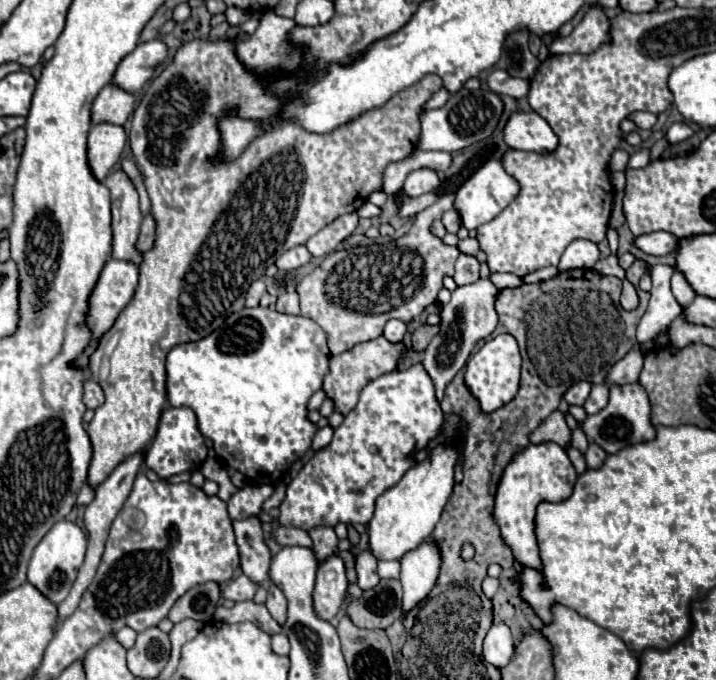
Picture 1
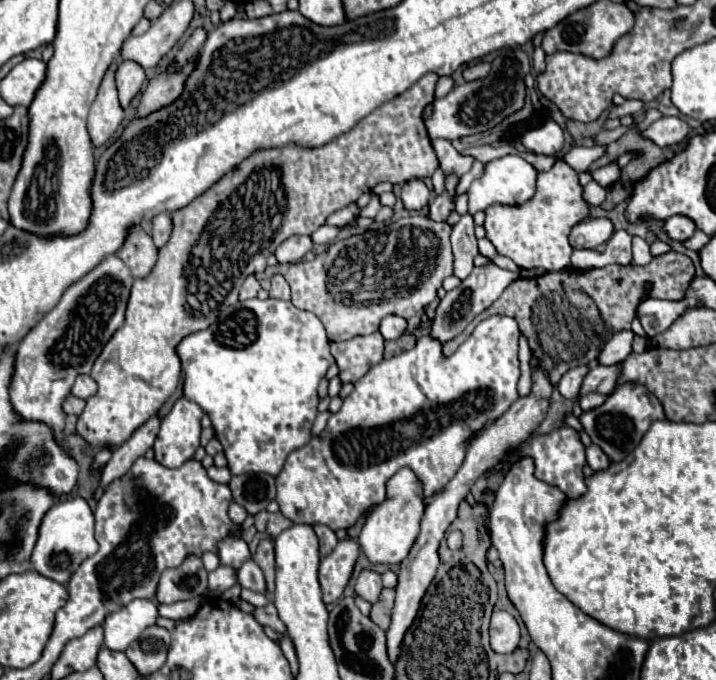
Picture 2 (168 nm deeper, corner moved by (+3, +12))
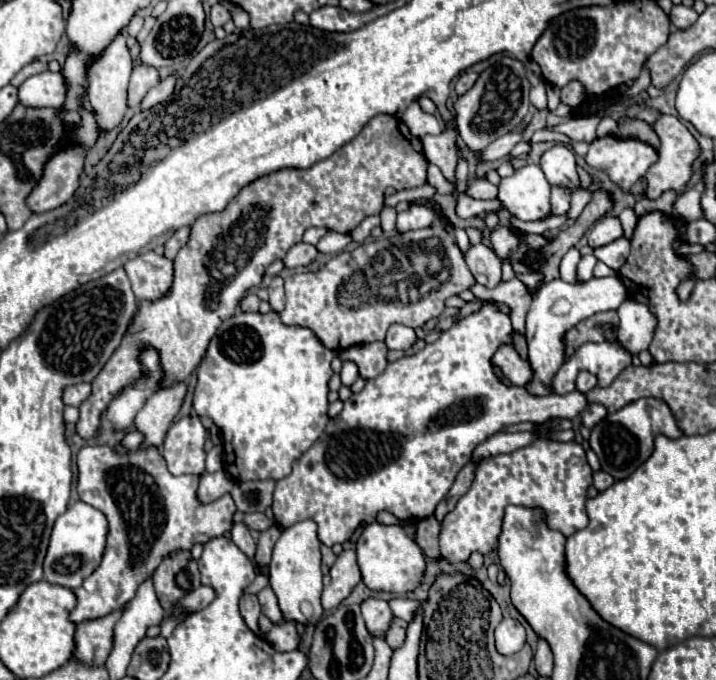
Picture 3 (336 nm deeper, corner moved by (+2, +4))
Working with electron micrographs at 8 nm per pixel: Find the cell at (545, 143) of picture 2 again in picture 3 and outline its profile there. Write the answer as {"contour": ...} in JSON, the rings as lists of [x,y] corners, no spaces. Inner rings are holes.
{"contour":[[[555,144],[547,152],[543,152],[539,166],[545,172],[549,184],[567,186],[571,190],[579,188],[579,176],[575,170],[575,156],[565,144]]]}

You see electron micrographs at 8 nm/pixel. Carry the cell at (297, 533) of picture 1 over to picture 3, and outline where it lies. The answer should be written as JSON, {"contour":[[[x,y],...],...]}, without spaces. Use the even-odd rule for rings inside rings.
{"contour":[[[255,512],[255,514],[243,514],[241,520],[251,528],[251,530],[257,530],[257,532],[265,532],[267,528],[271,528],[275,522],[273,520],[267,520],[265,514],[261,512]]]}

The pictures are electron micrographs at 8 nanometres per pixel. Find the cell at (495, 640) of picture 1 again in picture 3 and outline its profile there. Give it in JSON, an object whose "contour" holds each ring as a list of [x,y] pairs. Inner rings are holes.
{"contour":[[[505,618],[495,628],[495,648],[499,654],[503,656],[515,654],[523,648],[523,644],[525,644],[525,628],[517,620]]]}

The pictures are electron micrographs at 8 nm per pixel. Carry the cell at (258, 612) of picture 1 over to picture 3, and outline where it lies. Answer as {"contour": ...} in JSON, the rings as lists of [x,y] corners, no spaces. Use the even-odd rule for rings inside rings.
{"contour":[[[283,622],[283,624],[273,624],[273,628],[267,632],[267,642],[279,650],[279,652],[289,652],[299,646],[297,630],[293,622]]]}

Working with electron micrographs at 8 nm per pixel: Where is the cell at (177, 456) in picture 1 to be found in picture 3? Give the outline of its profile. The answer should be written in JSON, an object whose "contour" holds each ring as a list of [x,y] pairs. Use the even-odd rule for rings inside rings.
{"contour":[[[197,414],[173,422],[163,442],[163,458],[167,462],[167,470],[173,476],[203,474],[205,440],[207,440],[207,430]]]}

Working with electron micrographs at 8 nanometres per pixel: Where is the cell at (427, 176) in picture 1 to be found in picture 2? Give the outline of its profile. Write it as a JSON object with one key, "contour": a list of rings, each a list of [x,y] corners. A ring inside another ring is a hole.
{"contour":[[[410,180],[402,190],[402,204],[406,210],[422,210],[430,200],[430,190],[422,180]]]}

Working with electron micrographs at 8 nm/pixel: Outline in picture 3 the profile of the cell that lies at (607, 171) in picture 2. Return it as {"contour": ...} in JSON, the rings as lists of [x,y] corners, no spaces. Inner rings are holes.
{"contour":[[[577,190],[573,196],[571,196],[571,208],[569,208],[569,218],[577,218],[583,208],[591,202],[593,198],[593,192],[591,190]]]}

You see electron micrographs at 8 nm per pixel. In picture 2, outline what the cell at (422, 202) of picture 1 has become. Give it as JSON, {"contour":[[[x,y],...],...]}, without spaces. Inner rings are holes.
{"contour":[[[432,140],[432,146],[434,146],[434,152],[440,160],[440,166],[442,166],[444,174],[454,172],[454,174],[462,176],[470,170],[474,158],[460,154],[448,140]]]}

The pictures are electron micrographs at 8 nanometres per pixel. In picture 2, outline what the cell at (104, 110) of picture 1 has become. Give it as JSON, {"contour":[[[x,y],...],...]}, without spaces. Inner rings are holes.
{"contour":[[[122,60],[118,64],[116,86],[118,86],[118,96],[120,96],[122,108],[128,108],[130,102],[138,96],[138,92],[144,86],[144,80],[146,80],[146,72],[138,62]]]}

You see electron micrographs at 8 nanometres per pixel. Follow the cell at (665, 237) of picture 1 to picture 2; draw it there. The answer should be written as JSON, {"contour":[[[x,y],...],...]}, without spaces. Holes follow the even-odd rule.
{"contour":[[[672,216],[672,218],[668,218],[666,220],[666,232],[668,232],[668,236],[672,238],[672,240],[680,240],[680,242],[684,242],[684,240],[688,240],[692,234],[694,234],[694,230],[696,230],[696,222],[692,220],[692,218],[688,218],[688,216]]]}

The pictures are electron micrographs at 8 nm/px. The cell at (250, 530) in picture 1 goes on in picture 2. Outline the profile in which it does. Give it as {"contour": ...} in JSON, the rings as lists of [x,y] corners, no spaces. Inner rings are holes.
{"contour":[[[248,560],[242,564],[242,568],[238,570],[238,582],[252,590],[252,592],[260,592],[260,594],[266,594],[266,580],[264,580],[264,574],[262,570],[258,568],[258,564],[254,564],[254,560]]]}

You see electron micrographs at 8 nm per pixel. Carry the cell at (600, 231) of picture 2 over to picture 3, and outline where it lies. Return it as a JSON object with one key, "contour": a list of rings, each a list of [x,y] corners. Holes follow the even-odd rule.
{"contour":[[[603,216],[601,220],[597,220],[591,230],[589,230],[589,246],[591,248],[599,248],[599,246],[605,246],[617,238],[623,236],[623,230],[621,230],[621,224],[615,216]]]}

